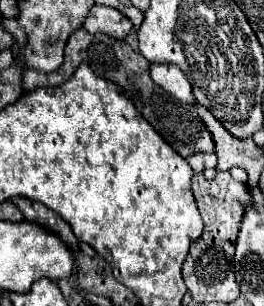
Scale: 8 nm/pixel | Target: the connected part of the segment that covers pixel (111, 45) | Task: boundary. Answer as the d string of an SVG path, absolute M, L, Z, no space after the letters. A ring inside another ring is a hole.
M85 29L73 31L73 35L69 37L67 47L65 47L63 65L57 71L49 73L49 75L47 73L39 73L35 69L25 69L23 71L23 91L31 93L35 87L59 85L61 81L69 79L75 73L75 69L77 69L77 65L81 61L89 63L89 67L99 77L105 77L107 81L111 81L117 87L121 87L121 91L135 103L139 113L153 125L153 129L171 147L175 147L175 151L181 157L193 155L193 151L213 151L213 139L211 139L209 131L205 131L205 123L201 123L195 107L191 107L187 103L181 103L179 99L175 99L167 91L161 91L161 87L157 87L157 83L153 83L153 79L149 77L149 61L141 53L135 53L125 41L119 41L119 39L101 35L101 33L91 35Z

